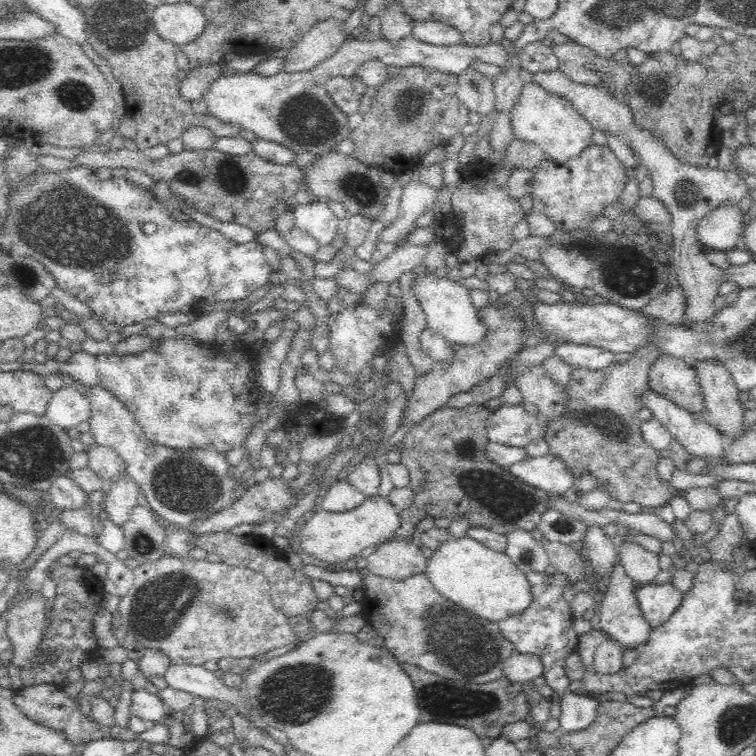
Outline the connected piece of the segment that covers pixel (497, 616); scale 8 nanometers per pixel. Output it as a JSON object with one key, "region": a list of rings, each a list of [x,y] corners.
{"region":[[[451,536],[446,542],[441,542],[431,558],[427,560],[425,574],[440,596],[452,601],[461,609],[468,610],[474,616],[490,622],[498,622],[523,613],[531,605],[533,599],[526,574],[516,567],[506,553],[492,550],[491,547],[484,546],[484,543],[466,536],[461,538]]]}

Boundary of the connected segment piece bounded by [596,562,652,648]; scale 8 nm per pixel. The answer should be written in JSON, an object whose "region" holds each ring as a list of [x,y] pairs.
{"region":[[[616,562],[605,583],[606,593],[598,601],[596,608],[602,633],[610,640],[619,642],[624,648],[639,648],[649,639],[652,630],[638,606],[637,588],[624,571],[624,567]]]}

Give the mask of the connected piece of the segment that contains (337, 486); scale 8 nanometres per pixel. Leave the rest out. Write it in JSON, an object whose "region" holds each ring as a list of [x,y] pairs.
{"region":[[[337,481],[327,491],[327,494],[319,499],[317,508],[332,513],[340,513],[353,510],[361,506],[368,498],[358,492],[352,484],[346,481]]]}

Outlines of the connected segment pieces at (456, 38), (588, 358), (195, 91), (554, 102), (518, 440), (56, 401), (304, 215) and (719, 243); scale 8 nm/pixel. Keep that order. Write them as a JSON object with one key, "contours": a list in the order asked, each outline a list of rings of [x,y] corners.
{"contours":[[[[417,21],[413,24],[411,37],[433,46],[451,46],[462,42],[461,33],[452,26],[437,21]]],[[[561,343],[553,350],[553,354],[572,369],[602,370],[608,365],[617,364],[614,353],[595,346]]],[[[208,63],[197,69],[192,69],[181,81],[179,94],[187,102],[203,100],[210,90],[210,83],[220,75],[219,63]]],[[[534,81],[523,86],[510,115],[510,126],[514,138],[538,145],[544,151],[545,157],[558,164],[572,160],[593,144],[592,125],[586,118],[566,98],[547,92]]],[[[502,404],[489,414],[486,431],[489,442],[524,449],[543,435],[544,428],[522,405]]],[[[64,386],[53,392],[44,415],[61,429],[85,428],[91,417],[91,407],[85,393]]],[[[314,200],[306,205],[299,205],[292,211],[296,228],[312,236],[319,247],[332,245],[337,238],[340,221],[326,200]]],[[[724,203],[709,212],[695,228],[701,247],[713,251],[736,249],[746,224],[742,220],[745,215],[746,212],[740,211],[738,203]]]]}

